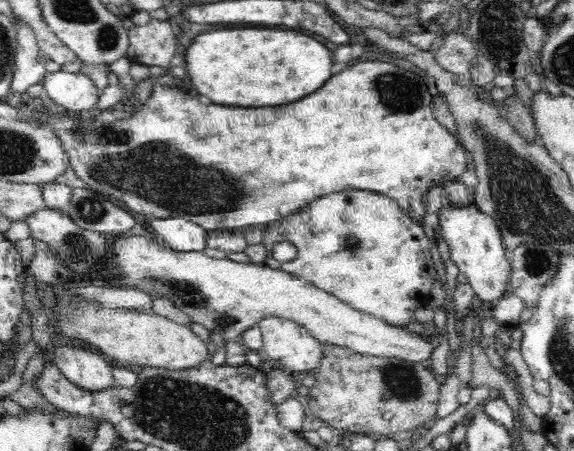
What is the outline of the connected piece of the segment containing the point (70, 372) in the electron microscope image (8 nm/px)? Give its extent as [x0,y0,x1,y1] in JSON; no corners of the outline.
[53,344,114,390]

